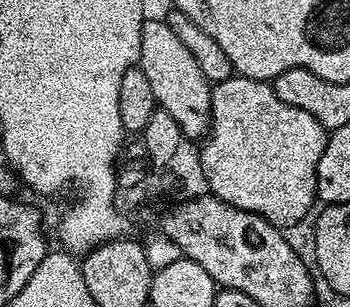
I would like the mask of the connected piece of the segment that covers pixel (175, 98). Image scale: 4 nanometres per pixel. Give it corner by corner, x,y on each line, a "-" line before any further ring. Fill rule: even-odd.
147,19
142,25
142,37
140,38
140,50
142,59
140,67
152,85
157,107
168,110
172,118
176,118
176,126
180,126
183,137
198,136
202,138
210,131
210,89
209,80
200,74
200,66
196,66
196,58
188,54
184,42
172,34
165,19

